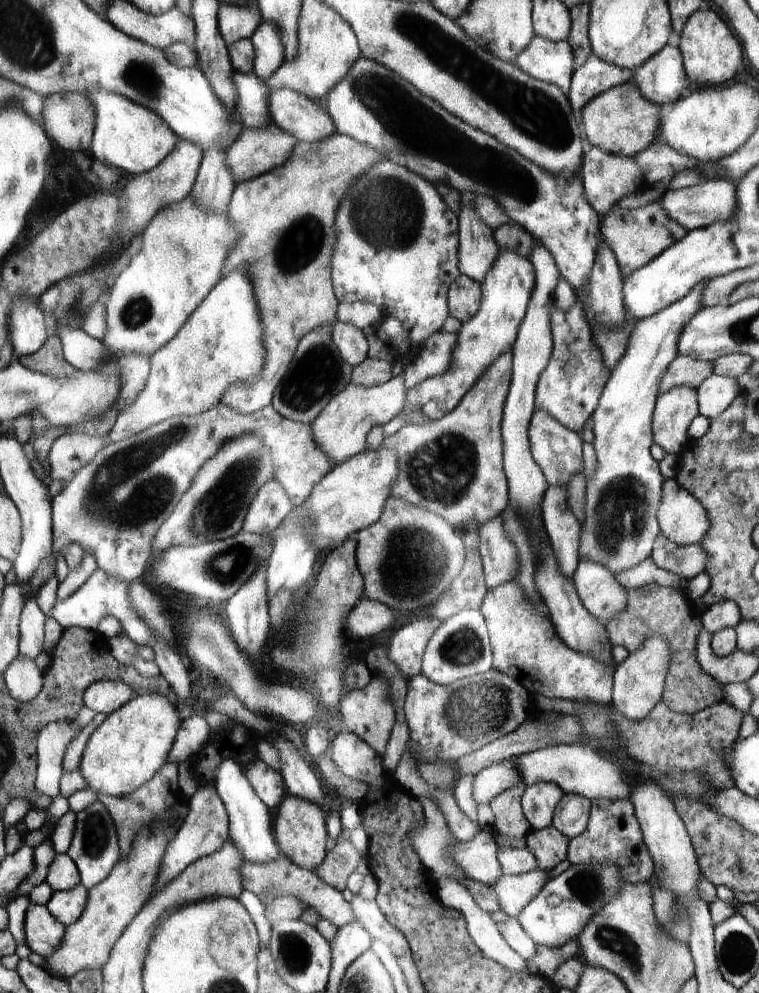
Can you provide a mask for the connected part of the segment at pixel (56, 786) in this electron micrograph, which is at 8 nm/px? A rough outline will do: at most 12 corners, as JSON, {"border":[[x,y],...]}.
{"border":[[73,721],[38,734],[36,795],[60,798],[65,750],[80,732]]}

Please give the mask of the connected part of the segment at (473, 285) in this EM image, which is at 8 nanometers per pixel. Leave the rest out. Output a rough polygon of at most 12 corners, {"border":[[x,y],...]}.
{"border":[[461,274],[447,294],[450,316],[479,312],[482,284]]}

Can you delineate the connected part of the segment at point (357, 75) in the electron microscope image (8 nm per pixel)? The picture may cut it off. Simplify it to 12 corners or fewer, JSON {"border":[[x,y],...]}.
{"border":[[366,57],[325,98],[337,132],[495,198],[552,254],[604,368],[640,318],[595,319],[601,219],[545,171]]}

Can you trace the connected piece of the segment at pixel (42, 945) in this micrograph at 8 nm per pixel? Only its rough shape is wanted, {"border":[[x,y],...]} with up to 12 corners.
{"border":[[32,903],[29,948],[45,958],[63,944],[67,927],[48,905]]}

